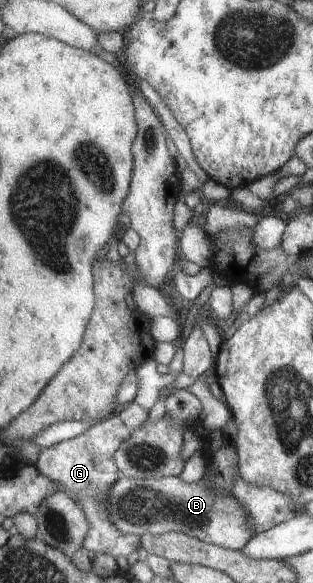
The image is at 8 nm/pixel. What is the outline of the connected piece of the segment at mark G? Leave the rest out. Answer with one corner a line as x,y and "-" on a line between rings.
116,414
94,423
74,438
63,440
49,447
41,447
38,460
34,464
40,473
57,484
58,490
72,496
82,509
89,524
83,547
92,551
94,555
110,554
114,558
130,556
142,545
141,537
122,534
111,523
108,504
106,504
108,499
105,498
105,494
109,494
109,488
115,484
116,474
118,474
114,460
112,460
112,452
118,450
133,432
134,430

